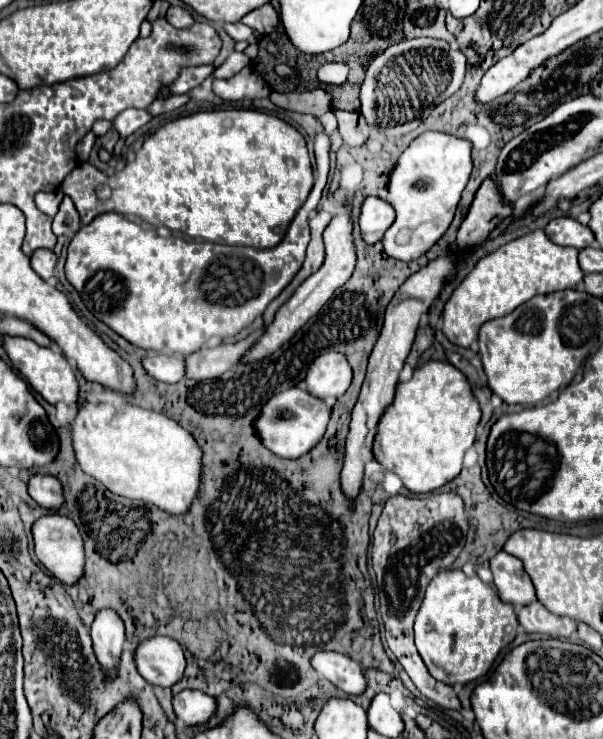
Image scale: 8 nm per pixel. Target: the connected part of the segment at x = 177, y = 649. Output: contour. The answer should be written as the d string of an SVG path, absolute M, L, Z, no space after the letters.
M152 636L140 642L134 662L142 678L154 686L174 686L186 668L182 646L168 636Z

